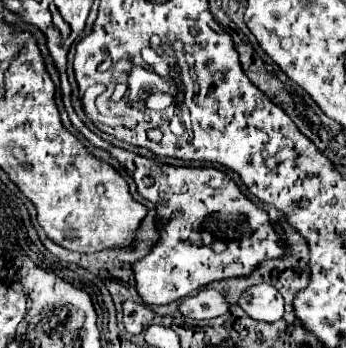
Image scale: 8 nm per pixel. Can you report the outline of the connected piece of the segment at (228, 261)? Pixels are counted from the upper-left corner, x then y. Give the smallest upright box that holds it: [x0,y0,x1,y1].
[64,91,284,307]

